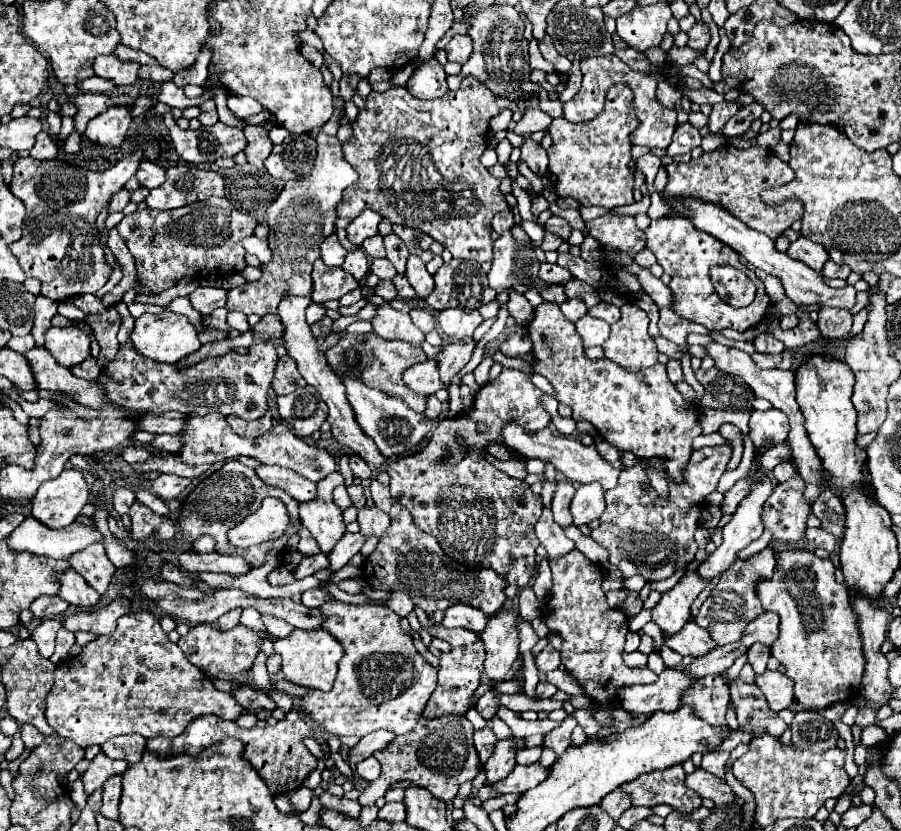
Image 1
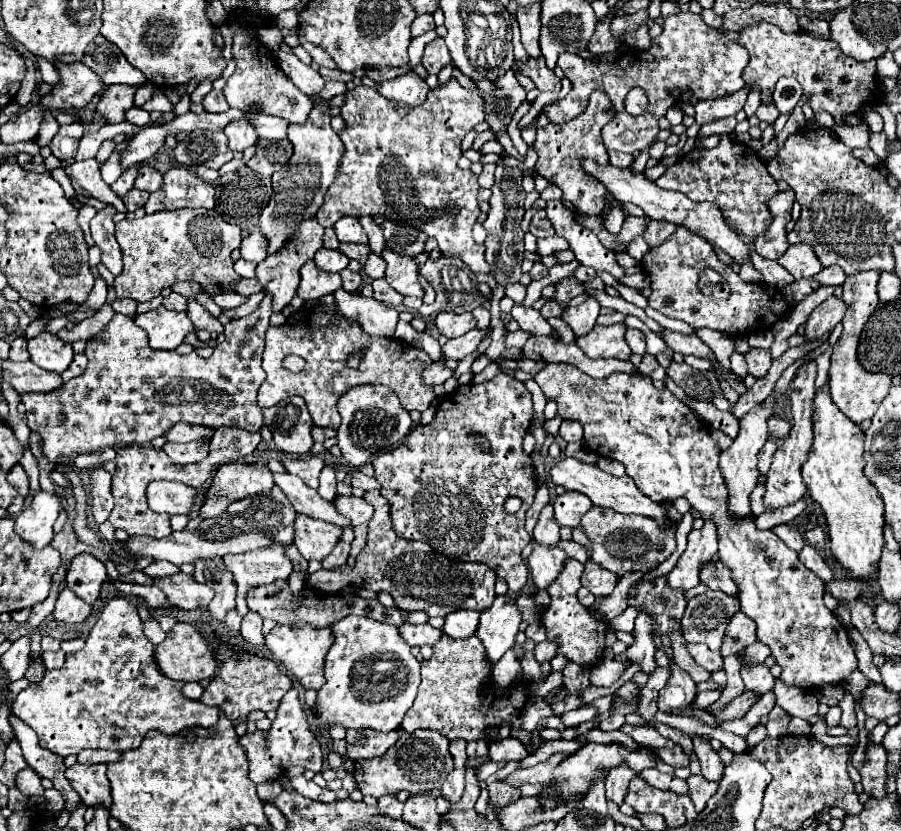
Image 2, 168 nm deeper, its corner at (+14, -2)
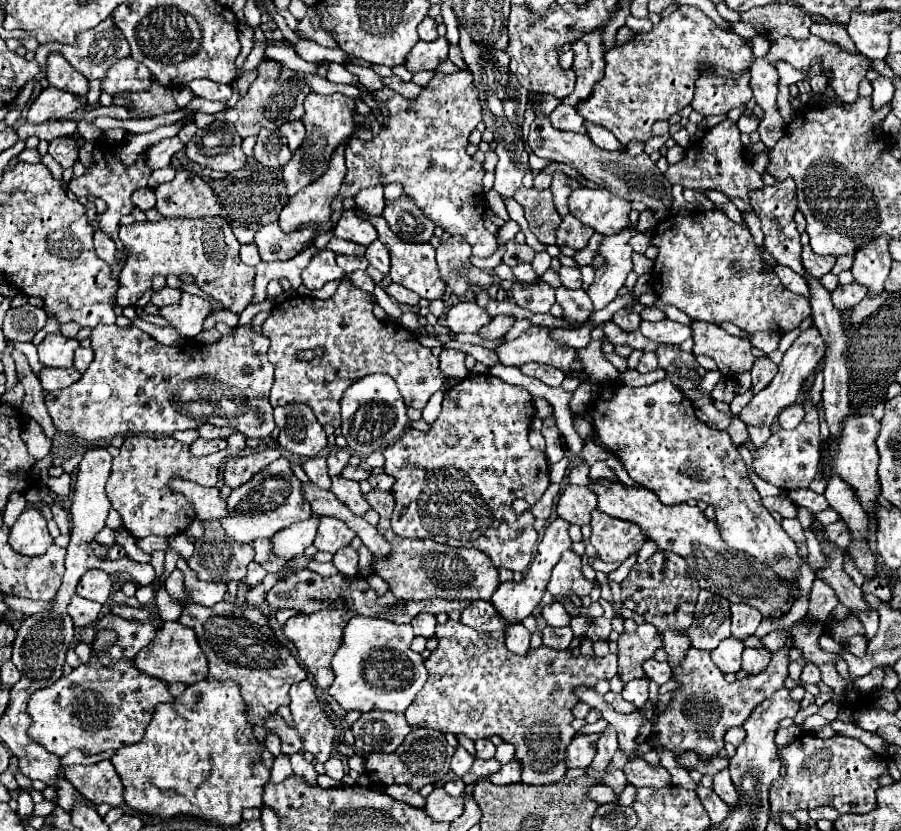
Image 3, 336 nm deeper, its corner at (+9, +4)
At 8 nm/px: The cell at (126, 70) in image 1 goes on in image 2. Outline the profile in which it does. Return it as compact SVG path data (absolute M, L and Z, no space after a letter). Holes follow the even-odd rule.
M57 62L59 82L51 88L47 96L41 98L49 110L79 110L91 102L95 94L99 94L105 86L101 84L99 76L89 70L89 66L81 62Z

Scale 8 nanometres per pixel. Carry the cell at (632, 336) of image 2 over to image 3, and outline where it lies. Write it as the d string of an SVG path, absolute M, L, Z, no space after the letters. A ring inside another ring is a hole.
M618 310L614 316L612 316L612 320L614 320L614 324L618 324L622 330L626 330L626 332L636 332L638 330L638 326L640 326L640 322L642 322L642 318L638 316L638 314L634 314L634 312L624 312L624 310Z

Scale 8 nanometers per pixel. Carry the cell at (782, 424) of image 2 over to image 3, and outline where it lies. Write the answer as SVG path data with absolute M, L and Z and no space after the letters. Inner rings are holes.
M794 404L794 406L790 406L790 408L786 408L786 410L782 410L778 414L778 426L782 426L782 428L796 428L800 424L802 416L804 416L802 406Z

